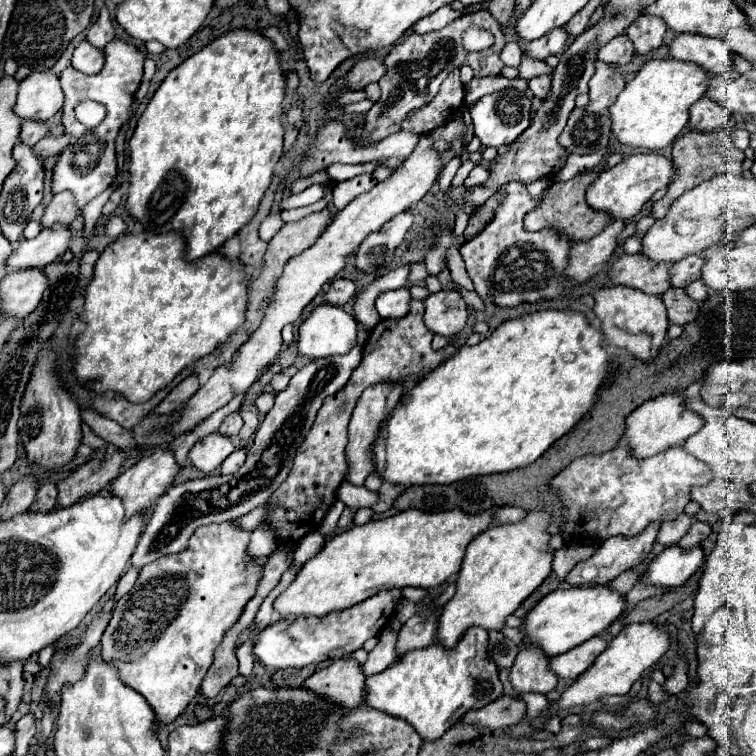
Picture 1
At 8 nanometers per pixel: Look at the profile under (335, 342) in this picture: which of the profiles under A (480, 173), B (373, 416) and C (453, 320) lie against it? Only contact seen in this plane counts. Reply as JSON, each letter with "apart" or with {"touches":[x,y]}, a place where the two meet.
{"A":"apart","B":"apart","C":"apart"}

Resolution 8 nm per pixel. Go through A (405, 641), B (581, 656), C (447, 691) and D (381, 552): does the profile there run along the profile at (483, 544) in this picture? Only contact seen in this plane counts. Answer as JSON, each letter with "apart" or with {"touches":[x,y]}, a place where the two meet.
{"A":{"touches":[436,627]},"B":"apart","C":{"touches":[460,637]},"D":{"touches":[467,546]}}

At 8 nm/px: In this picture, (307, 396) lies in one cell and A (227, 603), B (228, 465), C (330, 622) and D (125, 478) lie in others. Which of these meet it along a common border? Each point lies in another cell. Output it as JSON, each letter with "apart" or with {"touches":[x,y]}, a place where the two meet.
{"A":{"touches":[188,541]},"B":{"touches":[238,469]},"C":"apart","D":{"touches":[158,497]}}

